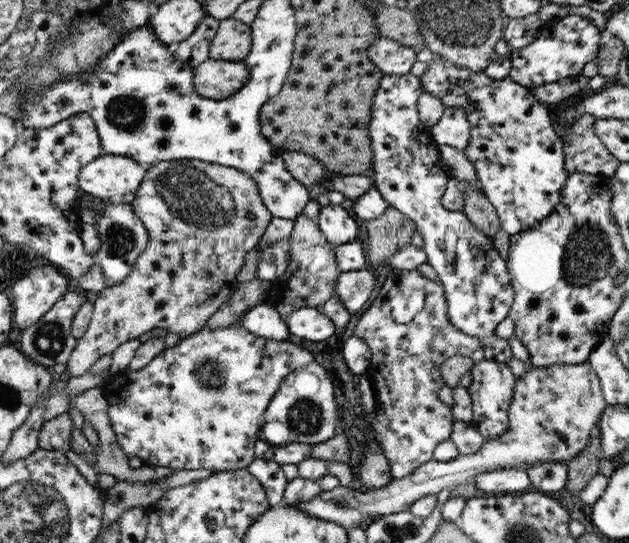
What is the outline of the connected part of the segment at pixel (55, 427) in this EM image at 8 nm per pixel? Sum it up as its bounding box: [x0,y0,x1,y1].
[40,412,73,452]

